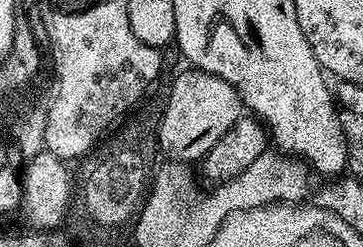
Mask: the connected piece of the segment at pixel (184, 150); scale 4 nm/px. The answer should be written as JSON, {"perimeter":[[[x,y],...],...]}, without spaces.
{"perimeter":[[[194,67],[184,68],[184,73],[175,77],[171,93],[166,94],[167,106],[163,109],[163,118],[159,124],[159,149],[175,163],[183,161],[202,162],[203,156],[237,123],[245,106],[239,99],[236,86],[230,85],[212,73],[206,73]]]}

